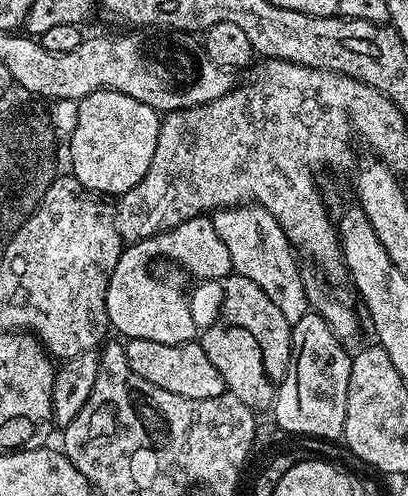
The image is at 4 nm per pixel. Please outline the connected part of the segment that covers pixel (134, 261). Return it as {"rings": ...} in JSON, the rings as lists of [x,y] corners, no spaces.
{"rings":[[[201,215],[186,219],[186,223],[178,223],[178,227],[168,229],[164,233],[159,233],[153,237],[147,237],[141,241],[131,242],[131,244],[129,244],[127,248],[121,252],[120,258],[118,259],[118,267],[114,267],[114,275],[110,275],[110,287],[106,291],[106,311],[108,312],[108,324],[113,330],[115,330],[115,332],[117,329],[117,331],[121,333],[119,336],[124,339],[151,339],[153,343],[170,343],[171,345],[181,345],[187,341],[196,341],[198,337],[198,329],[196,333],[196,317],[194,314],[192,314],[192,305],[187,301],[186,298],[184,298],[183,291],[180,290],[178,286],[171,285],[170,282],[163,281],[163,279],[160,277],[155,277],[155,275],[148,270],[148,264],[150,264],[151,261],[158,260],[159,257],[165,257],[166,260],[173,261],[173,263],[176,265],[181,265],[181,267],[184,268],[190,276],[201,277],[201,279],[204,281],[217,280],[216,282],[219,282],[221,279],[229,276],[229,274],[232,273],[230,251],[226,251],[226,243],[222,243],[222,239],[218,239],[218,231],[214,231],[214,223],[212,222],[211,216]]]}

